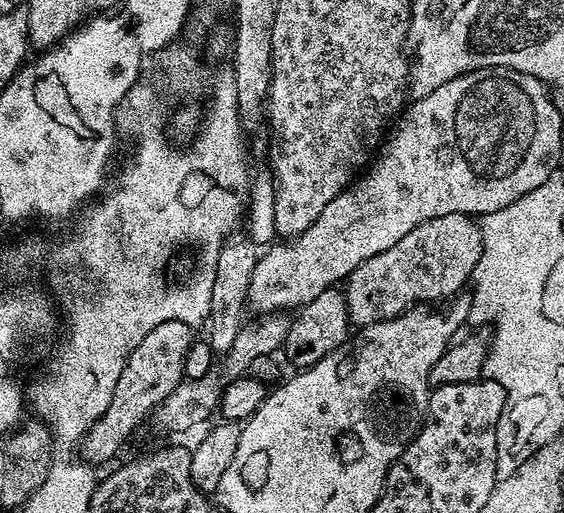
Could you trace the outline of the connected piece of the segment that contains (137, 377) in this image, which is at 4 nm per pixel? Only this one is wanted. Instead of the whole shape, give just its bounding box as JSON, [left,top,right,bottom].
[82,322,194,466]

